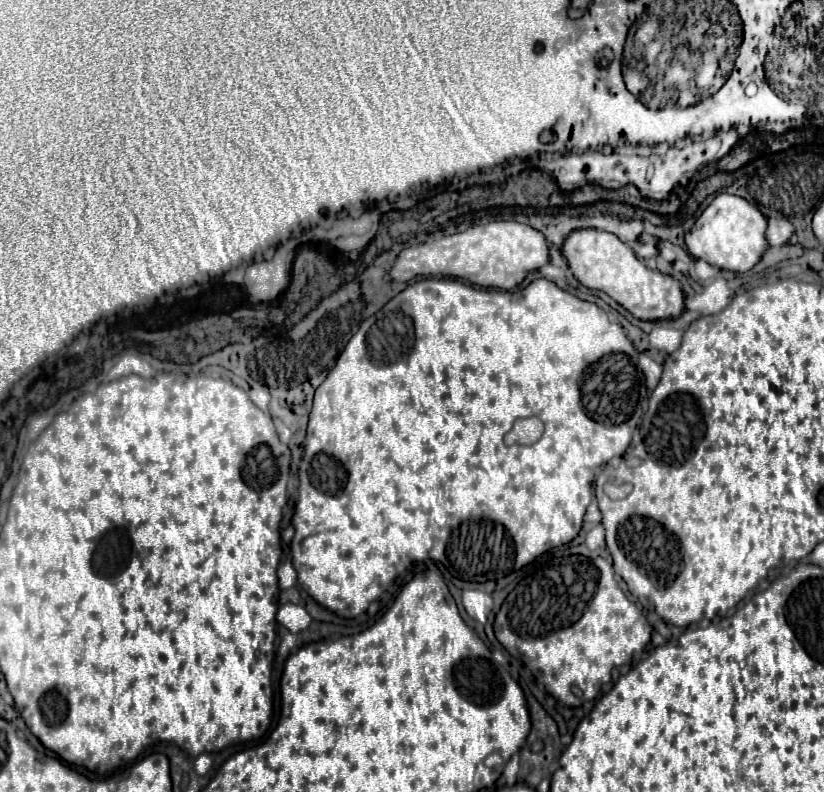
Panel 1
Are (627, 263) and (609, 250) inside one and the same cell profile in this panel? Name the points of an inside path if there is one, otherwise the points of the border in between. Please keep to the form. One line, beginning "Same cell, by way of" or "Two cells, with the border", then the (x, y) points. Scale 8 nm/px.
Same cell, by way of (616, 262)

